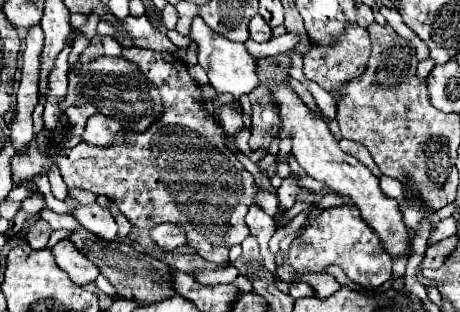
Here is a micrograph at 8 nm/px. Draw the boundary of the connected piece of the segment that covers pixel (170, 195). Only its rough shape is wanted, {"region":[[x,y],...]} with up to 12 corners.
{"region":[[123,49],[161,121],[57,147],[69,189],[227,265],[255,179],[173,53]]}

